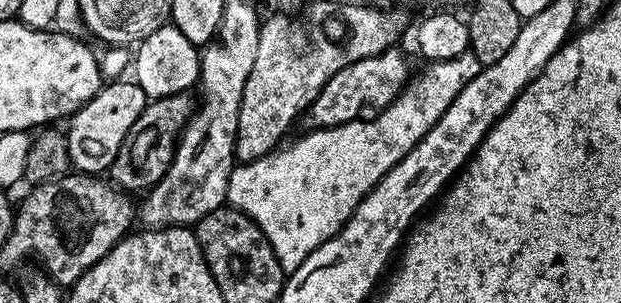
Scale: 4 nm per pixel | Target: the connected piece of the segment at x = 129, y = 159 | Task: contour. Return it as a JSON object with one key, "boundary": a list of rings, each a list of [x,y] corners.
{"boundary":[[[182,93],[146,102],[143,113],[139,113],[135,125],[131,125],[131,133],[127,133],[117,160],[109,166],[107,172],[108,178],[120,190],[126,193],[145,193],[165,176],[173,160],[181,131],[195,110],[195,99],[191,96],[192,94]]]}

